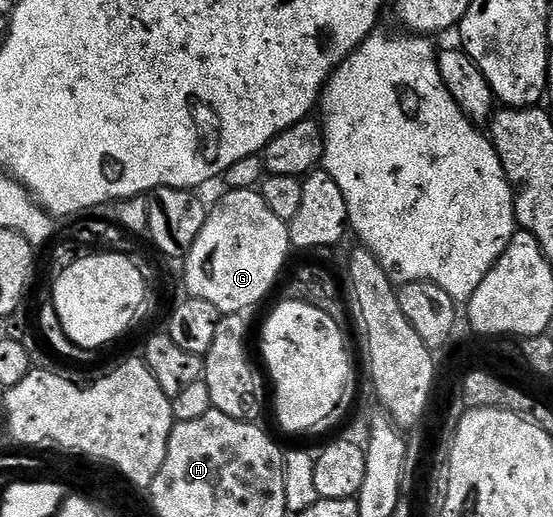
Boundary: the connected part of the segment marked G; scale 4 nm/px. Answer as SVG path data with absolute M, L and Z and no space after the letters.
M256 188L237 189L222 199L214 213L212 210L211 215L206 216L196 248L213 253L204 300L210 301L223 315L241 315L246 312L244 309L259 304L276 287L285 269L285 260L291 254L289 226L267 207Z

